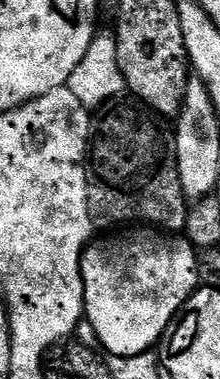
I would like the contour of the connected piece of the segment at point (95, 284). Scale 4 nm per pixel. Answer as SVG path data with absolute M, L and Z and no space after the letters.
M126 230L123 236L106 234L103 240L87 244L82 254L82 281L84 282L85 323L98 335L97 343L110 356L141 356L165 337L166 329L182 311L186 299L199 287L199 253L189 240L178 234L163 234L158 230Z

